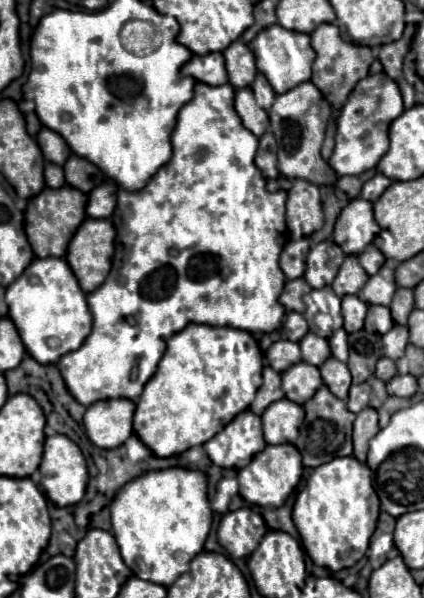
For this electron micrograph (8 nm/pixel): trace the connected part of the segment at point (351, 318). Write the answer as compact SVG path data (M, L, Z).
M343 296L341 300L341 314L345 318L345 330L351 334L351 332L357 332L363 328L363 320L365 320L365 314L367 314L367 304L361 302L357 296Z

